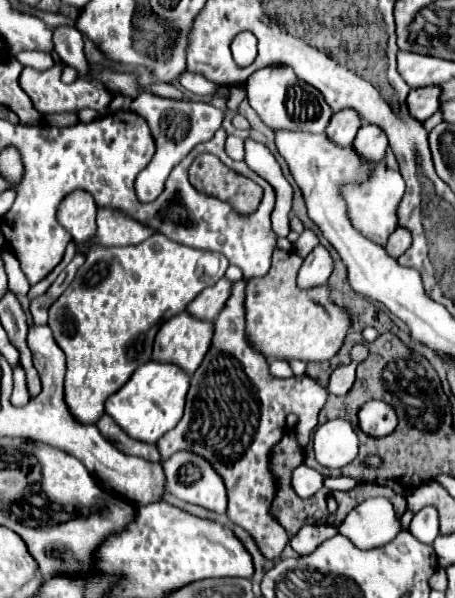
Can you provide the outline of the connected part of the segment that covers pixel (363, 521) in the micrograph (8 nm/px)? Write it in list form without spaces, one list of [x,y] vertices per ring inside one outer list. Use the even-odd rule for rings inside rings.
[[[369,498],[361,502],[339,526],[339,534],[347,536],[361,550],[391,542],[399,530],[401,524],[387,498]]]

